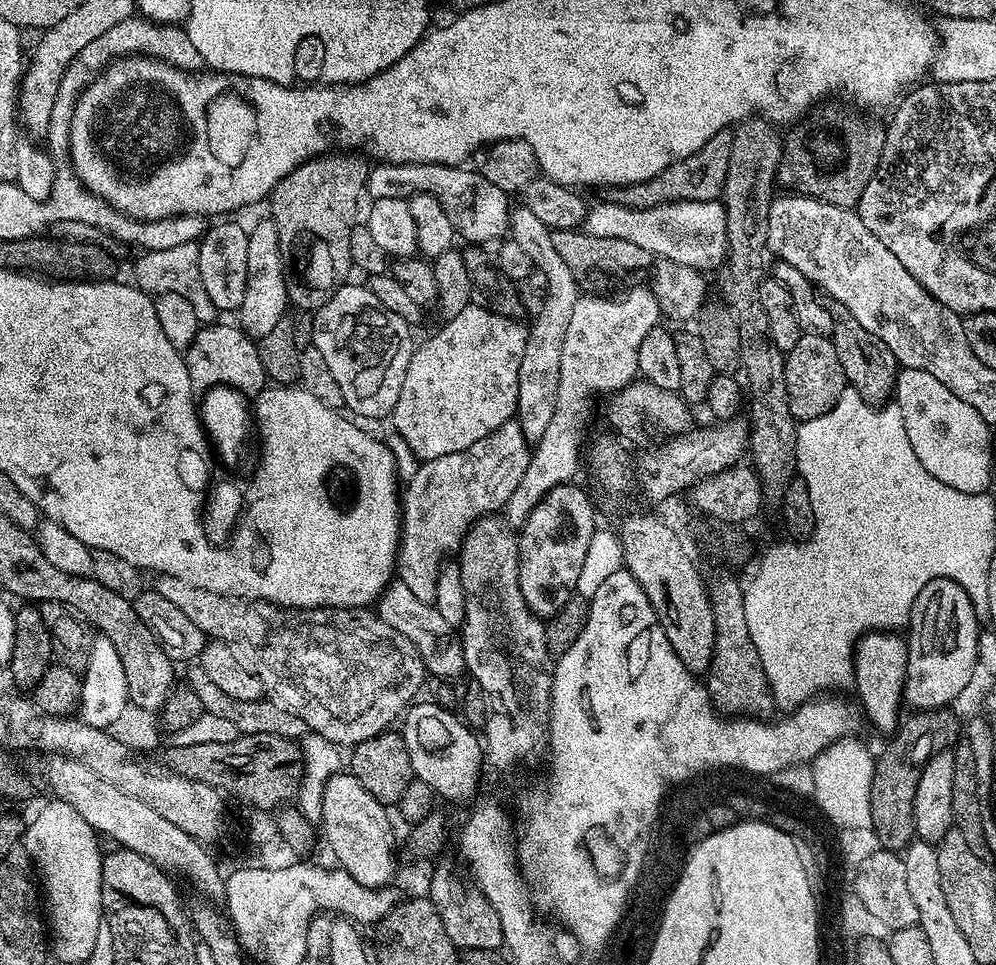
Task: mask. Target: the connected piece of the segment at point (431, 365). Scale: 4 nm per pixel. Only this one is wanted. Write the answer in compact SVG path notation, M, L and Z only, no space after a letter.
M470 302L458 315L445 319L444 325L421 348L419 345L413 351L410 366L406 366L406 378L402 382L402 394L398 394L398 402L390 413L390 421L392 420L393 426L396 427L397 434L404 439L405 446L417 456L417 461L423 462L442 458L444 454L458 454L458 450L466 450L466 446L474 446L474 442L482 442L482 438L486 438L486 434L498 430L498 426L502 426L507 420L513 419L517 415L518 372L528 338L528 328L524 324L523 326L520 325L520 322L519 319L493 312L483 303Z

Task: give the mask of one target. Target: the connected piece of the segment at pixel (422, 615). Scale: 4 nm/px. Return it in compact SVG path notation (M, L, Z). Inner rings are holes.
M393 579L384 589L374 605L374 611L382 622L386 622L386 626L398 630L402 638L410 638L410 642L414 642L429 677L460 678L465 675L464 642L457 625L446 622L446 618L438 614L435 604L422 602L400 579Z

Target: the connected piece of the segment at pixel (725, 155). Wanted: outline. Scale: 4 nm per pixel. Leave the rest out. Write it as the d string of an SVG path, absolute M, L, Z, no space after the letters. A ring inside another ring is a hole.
M725 130L714 134L714 138L710 138L710 142L702 146L702 150L694 150L694 154L690 154L684 160L674 162L662 174L646 182L605 187L602 199L631 208L653 208L659 204L668 204L671 200L693 200L694 202L715 200L724 191L726 170L730 167L731 145L731 131Z

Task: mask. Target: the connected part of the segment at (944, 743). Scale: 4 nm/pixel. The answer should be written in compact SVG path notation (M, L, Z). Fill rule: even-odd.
M952 710L934 712L917 712L903 717L892 740L880 756L875 757L872 765L872 781L870 782L870 818L871 831L876 832L876 840L881 849L903 853L916 836L914 826L914 793L918 790L918 778L922 778L922 770L934 754L949 751L961 739L962 720Z

